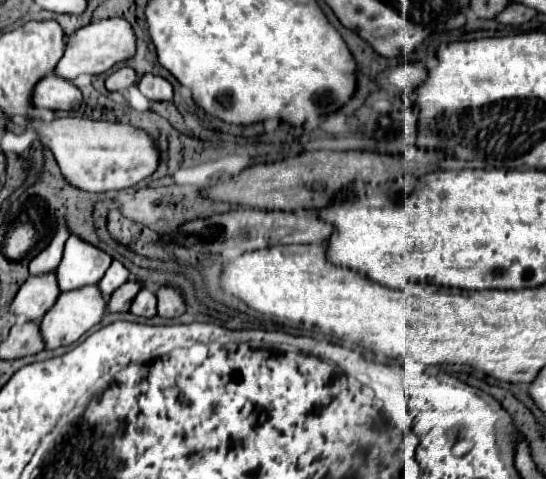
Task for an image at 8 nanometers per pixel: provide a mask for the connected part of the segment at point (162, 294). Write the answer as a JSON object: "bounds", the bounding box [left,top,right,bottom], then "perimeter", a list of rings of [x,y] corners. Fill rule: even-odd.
{"bounds":[157,288,185,320],"perimeter":[[[161,288],[157,292],[157,316],[171,320],[181,316],[183,312],[185,312],[185,302],[177,290]]]}

